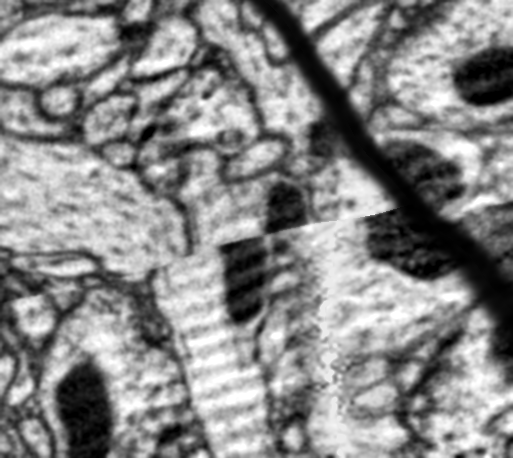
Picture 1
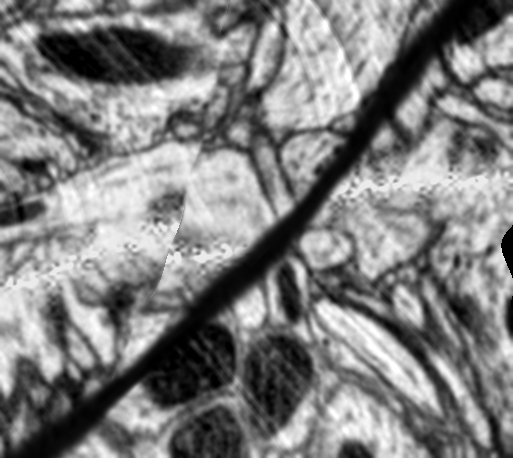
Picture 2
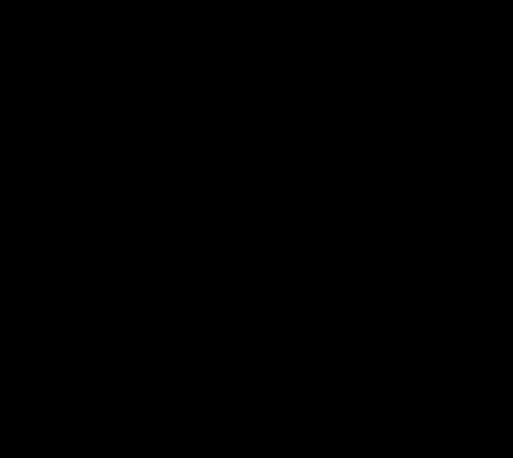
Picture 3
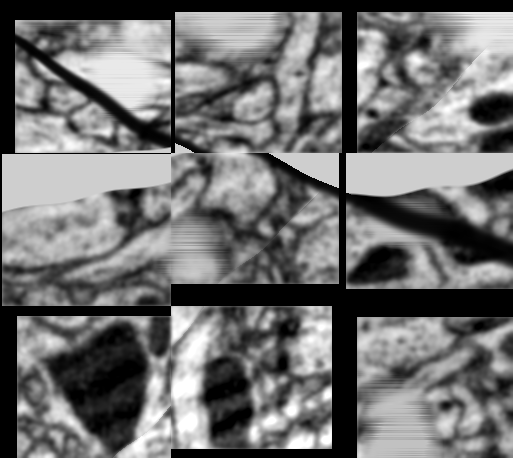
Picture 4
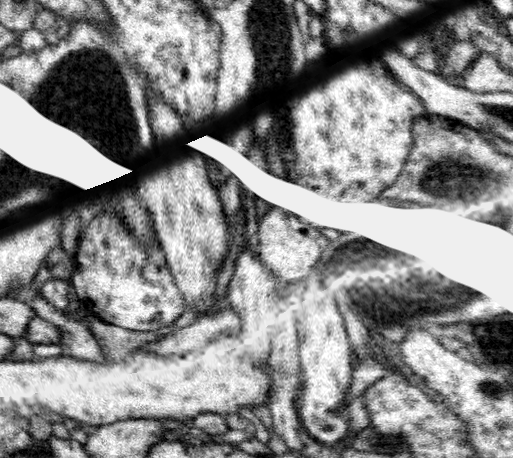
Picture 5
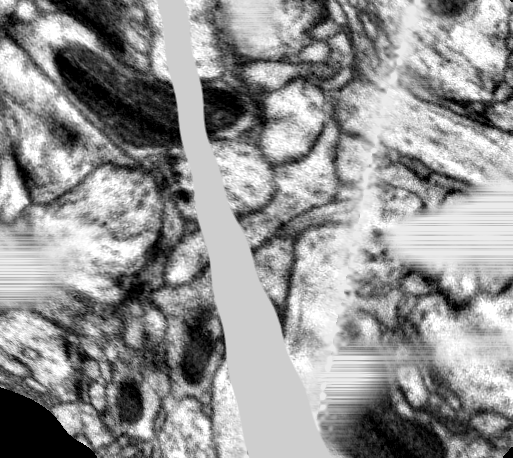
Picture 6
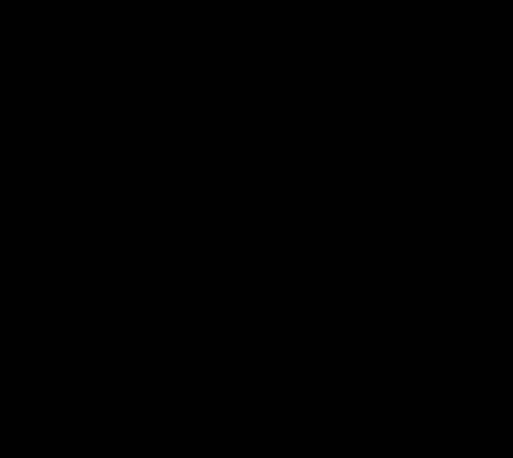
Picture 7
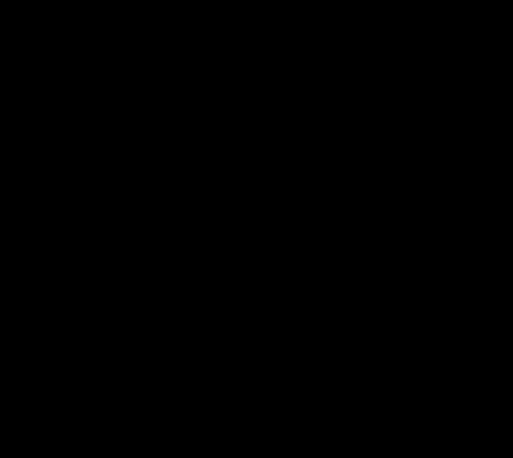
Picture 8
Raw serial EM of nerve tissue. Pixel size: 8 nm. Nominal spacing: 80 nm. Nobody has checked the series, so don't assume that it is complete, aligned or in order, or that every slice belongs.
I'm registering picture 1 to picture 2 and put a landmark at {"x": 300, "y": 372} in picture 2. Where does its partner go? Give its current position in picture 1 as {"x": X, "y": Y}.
{"x": 406, "y": 153}

